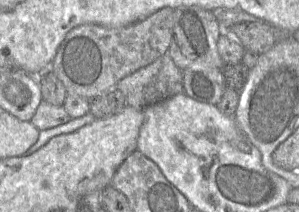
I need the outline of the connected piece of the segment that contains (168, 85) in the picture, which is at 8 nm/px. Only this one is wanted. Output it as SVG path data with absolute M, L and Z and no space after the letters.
M165 53L121 79L116 88L124 94L128 106L143 109L183 93L183 72Z

